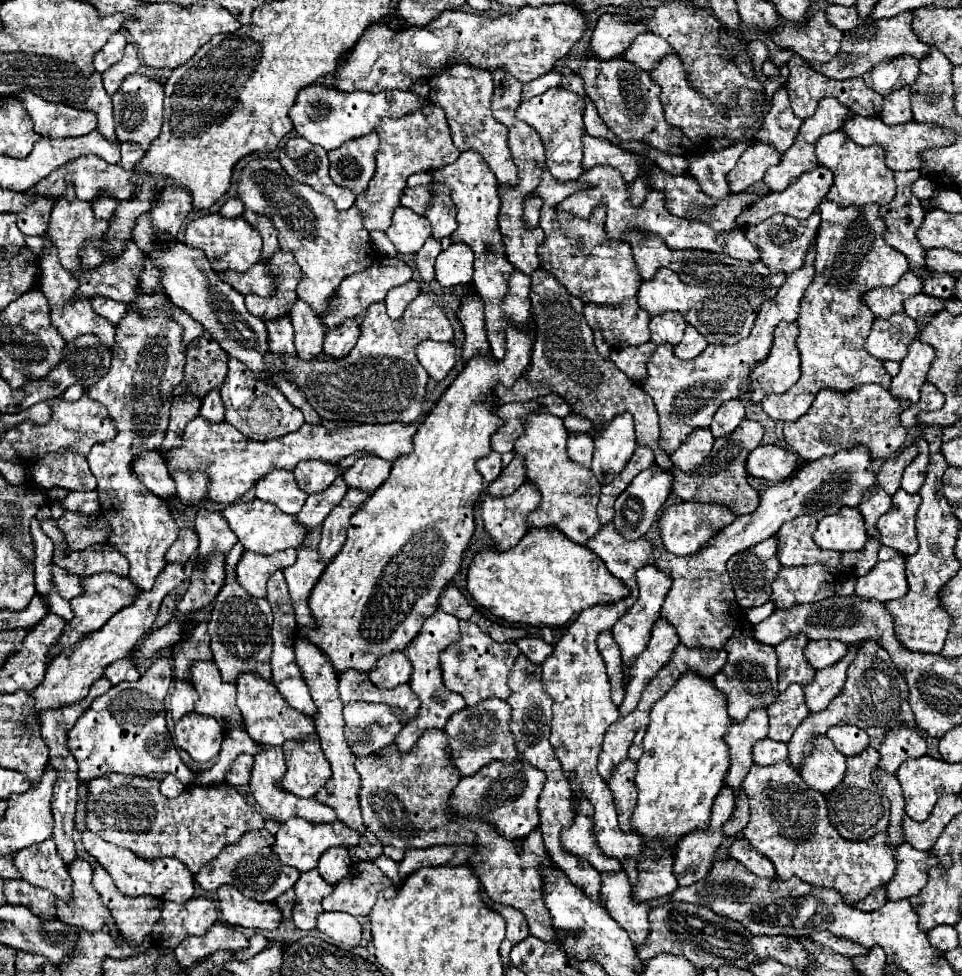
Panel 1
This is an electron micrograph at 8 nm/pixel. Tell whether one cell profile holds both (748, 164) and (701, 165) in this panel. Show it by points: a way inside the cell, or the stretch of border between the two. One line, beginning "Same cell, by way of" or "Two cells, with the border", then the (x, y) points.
Two cells, with the border (731, 193), (728, 181), (726, 180), (726, 174), (736, 167), (740, 156), (748, 149), (752, 140)

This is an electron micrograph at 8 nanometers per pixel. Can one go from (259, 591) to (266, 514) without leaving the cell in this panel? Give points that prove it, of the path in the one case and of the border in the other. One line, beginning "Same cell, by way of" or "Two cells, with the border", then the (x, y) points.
Two cells, with the border (245, 551), (255, 552), (258, 554), (272, 555), (276, 552), (281, 552), (282, 550), (289, 550), (290, 548), (297, 549)

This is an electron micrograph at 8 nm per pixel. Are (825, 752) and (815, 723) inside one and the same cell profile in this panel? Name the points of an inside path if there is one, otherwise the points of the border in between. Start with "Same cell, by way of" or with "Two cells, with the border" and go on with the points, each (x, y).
Two cells, with the border (799, 771), (801, 770), (802, 764), (804, 764), (806, 758), (809, 756), (809, 753), (812, 753), (815, 750), (815, 737), (826, 735)

